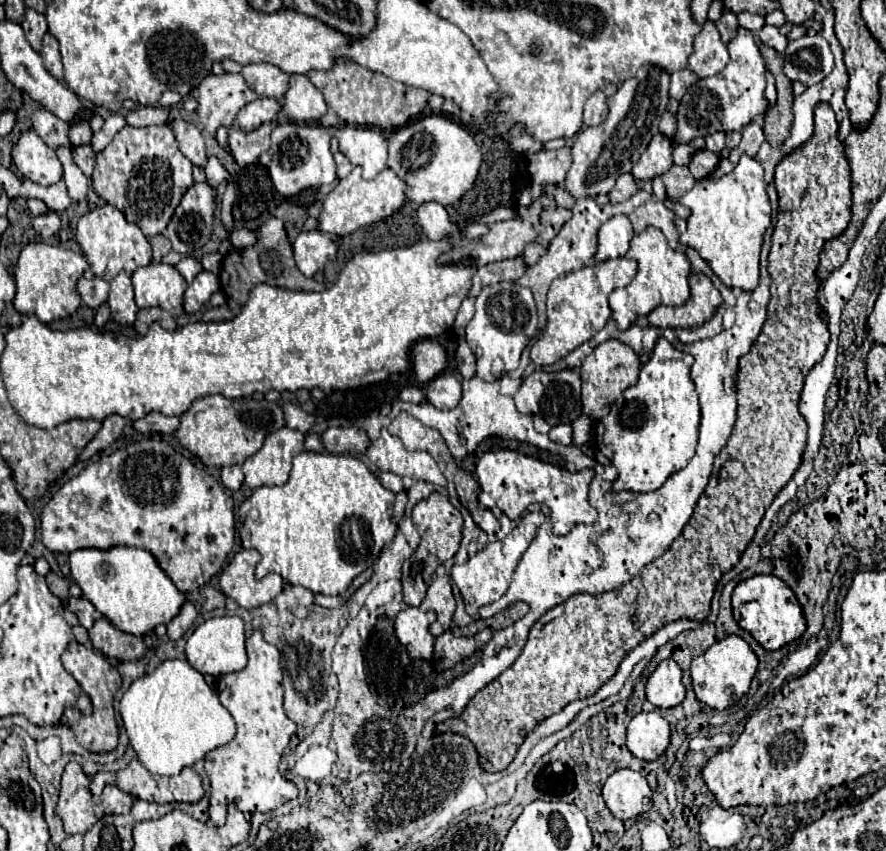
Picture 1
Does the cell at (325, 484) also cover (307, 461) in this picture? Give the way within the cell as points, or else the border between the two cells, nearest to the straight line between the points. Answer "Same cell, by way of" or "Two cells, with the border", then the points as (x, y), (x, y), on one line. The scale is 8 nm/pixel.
Same cell, by way of (313, 476)

